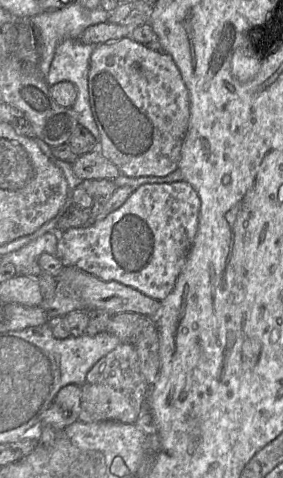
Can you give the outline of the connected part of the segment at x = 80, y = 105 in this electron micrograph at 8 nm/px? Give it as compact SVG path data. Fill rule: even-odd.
M66 39L55 50L47 76L51 87L59 82L71 82L77 90L77 98L71 107L78 124L87 129L99 142L100 133L93 118L88 94L90 56L96 45L85 44L79 39Z

